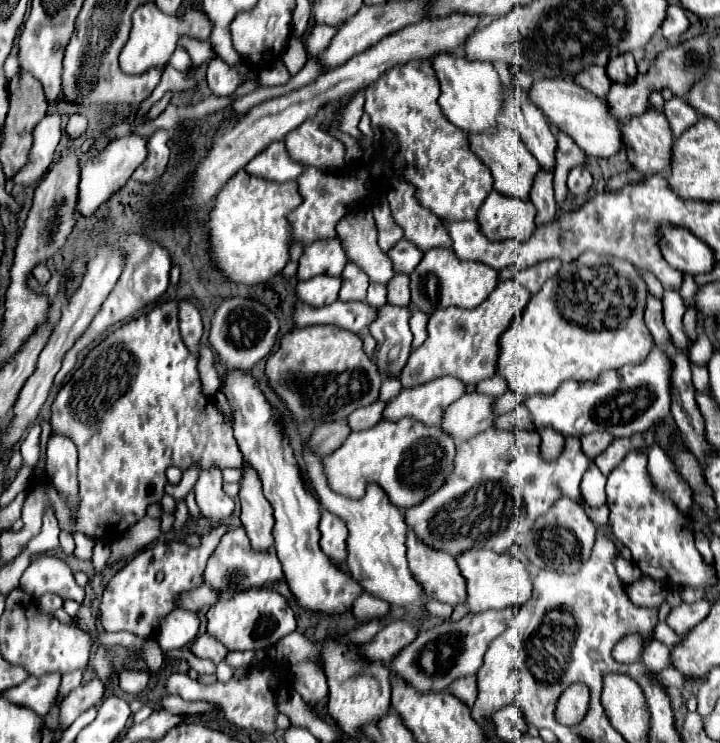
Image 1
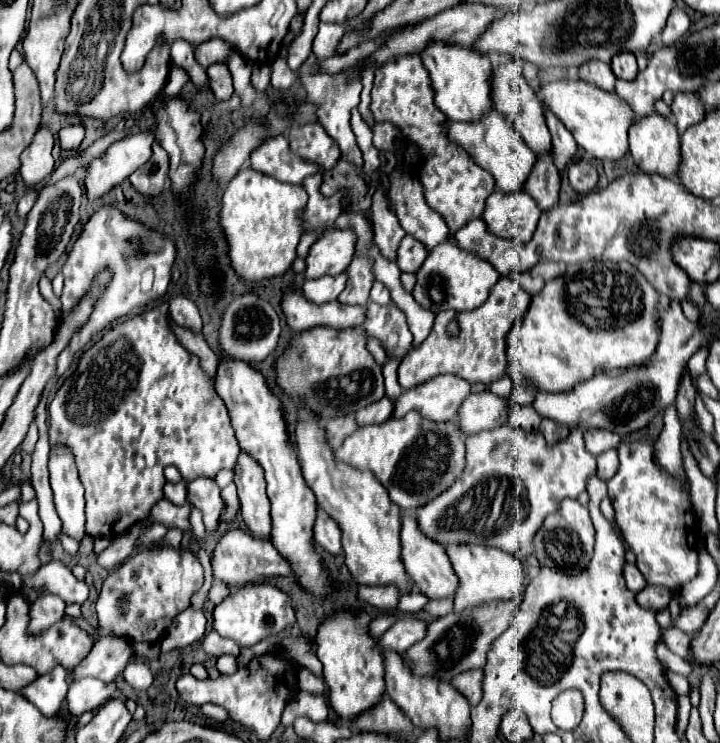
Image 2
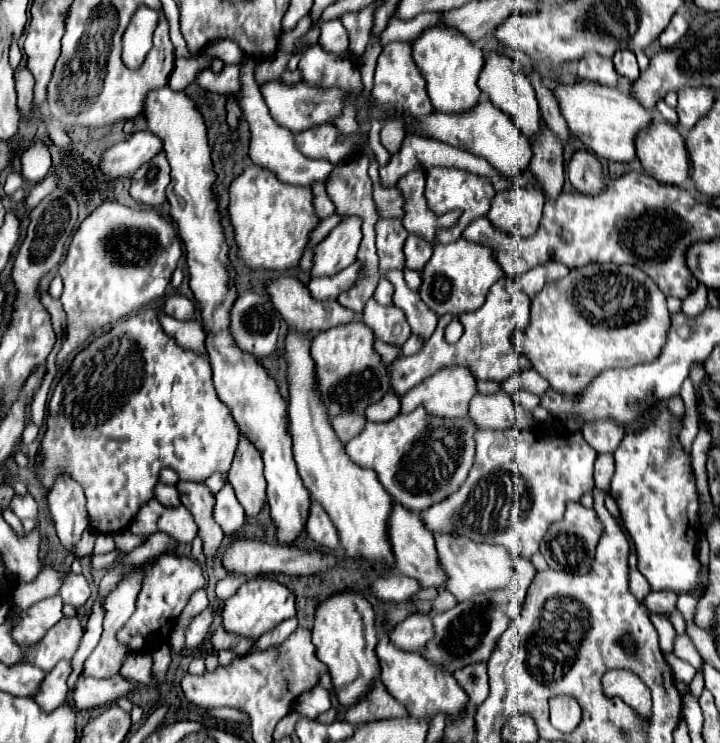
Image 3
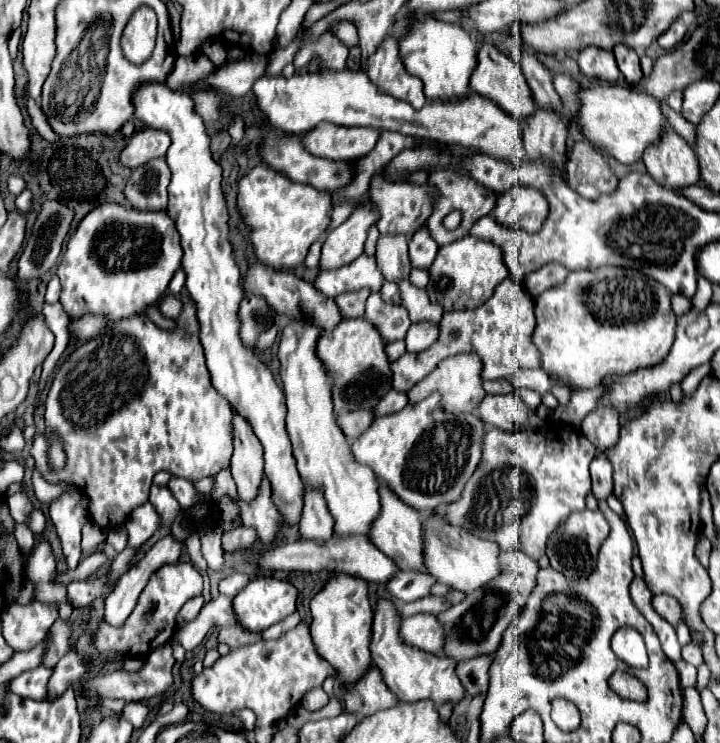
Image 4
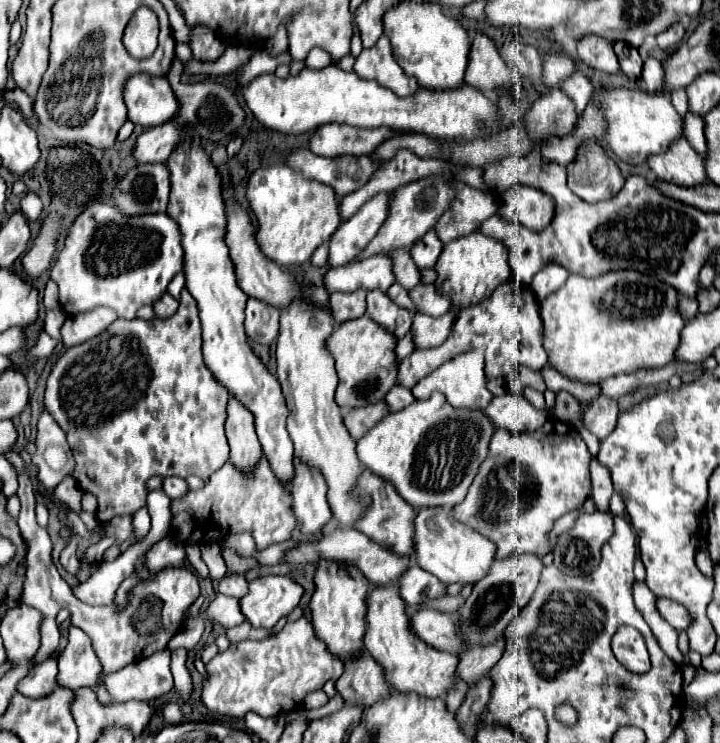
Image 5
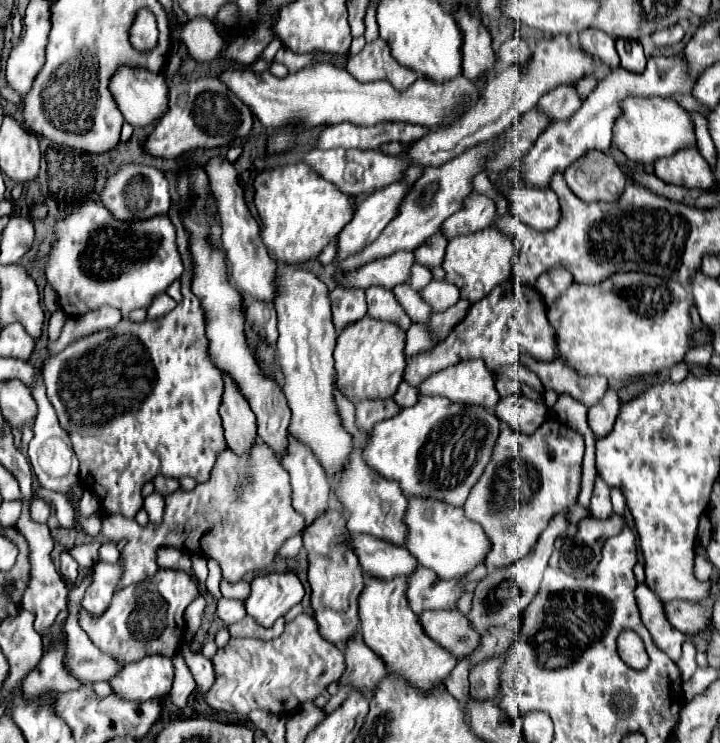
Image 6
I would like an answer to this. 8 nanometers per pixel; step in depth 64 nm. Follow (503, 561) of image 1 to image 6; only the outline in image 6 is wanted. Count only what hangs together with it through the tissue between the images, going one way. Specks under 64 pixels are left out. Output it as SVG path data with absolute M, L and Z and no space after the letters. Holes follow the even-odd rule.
M410 496L408 508L404 514L406 524L406 548L418 558L420 566L426 566L440 574L440 578L450 580L462 574L468 574L478 564L482 564L484 554L488 552L488 538L484 536L484 530L464 518L464 510L446 502L438 502L436 498L420 498Z

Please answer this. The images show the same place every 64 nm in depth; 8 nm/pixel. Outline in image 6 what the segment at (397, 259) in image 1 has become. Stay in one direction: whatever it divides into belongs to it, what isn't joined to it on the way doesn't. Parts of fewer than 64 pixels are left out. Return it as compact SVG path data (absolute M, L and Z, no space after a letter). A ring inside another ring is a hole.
M438 232L424 246L414 250L414 258L416 258L416 262L420 262L420 264L424 264L428 268L442 266L444 254L446 254L446 246L448 246L448 238Z

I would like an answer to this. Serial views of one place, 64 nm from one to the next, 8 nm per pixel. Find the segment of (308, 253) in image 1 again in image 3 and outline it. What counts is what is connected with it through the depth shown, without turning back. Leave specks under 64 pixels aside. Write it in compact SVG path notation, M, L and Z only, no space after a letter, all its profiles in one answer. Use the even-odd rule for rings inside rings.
M344 218L330 234L314 248L312 276L336 274L356 262L356 254L362 242L362 218Z

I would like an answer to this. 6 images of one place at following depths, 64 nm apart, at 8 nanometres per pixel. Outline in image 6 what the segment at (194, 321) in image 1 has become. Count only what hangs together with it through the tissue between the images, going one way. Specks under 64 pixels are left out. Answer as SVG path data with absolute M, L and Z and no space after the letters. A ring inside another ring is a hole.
M166 292L158 294L158 296L152 300L152 304L148 306L148 320L162 318L166 312L174 310L174 306L176 306L176 302L174 302Z

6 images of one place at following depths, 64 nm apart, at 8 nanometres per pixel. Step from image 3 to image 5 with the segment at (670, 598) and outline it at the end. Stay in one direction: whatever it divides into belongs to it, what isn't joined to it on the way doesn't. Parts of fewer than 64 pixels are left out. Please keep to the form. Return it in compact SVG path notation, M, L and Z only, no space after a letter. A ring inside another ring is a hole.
M660 598L658 600L658 612L678 632L686 632L688 626L692 626L692 616L688 614L688 610L684 606L680 606L680 602L672 602L668 598Z

